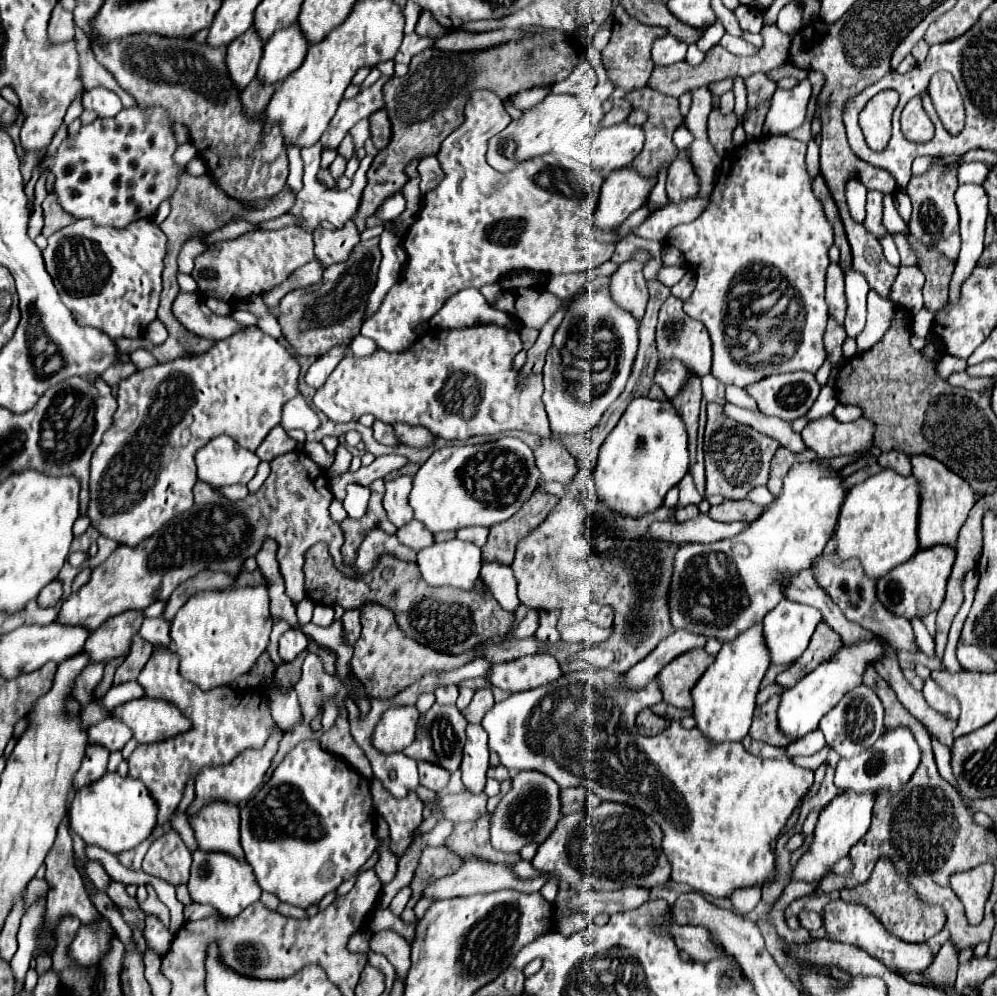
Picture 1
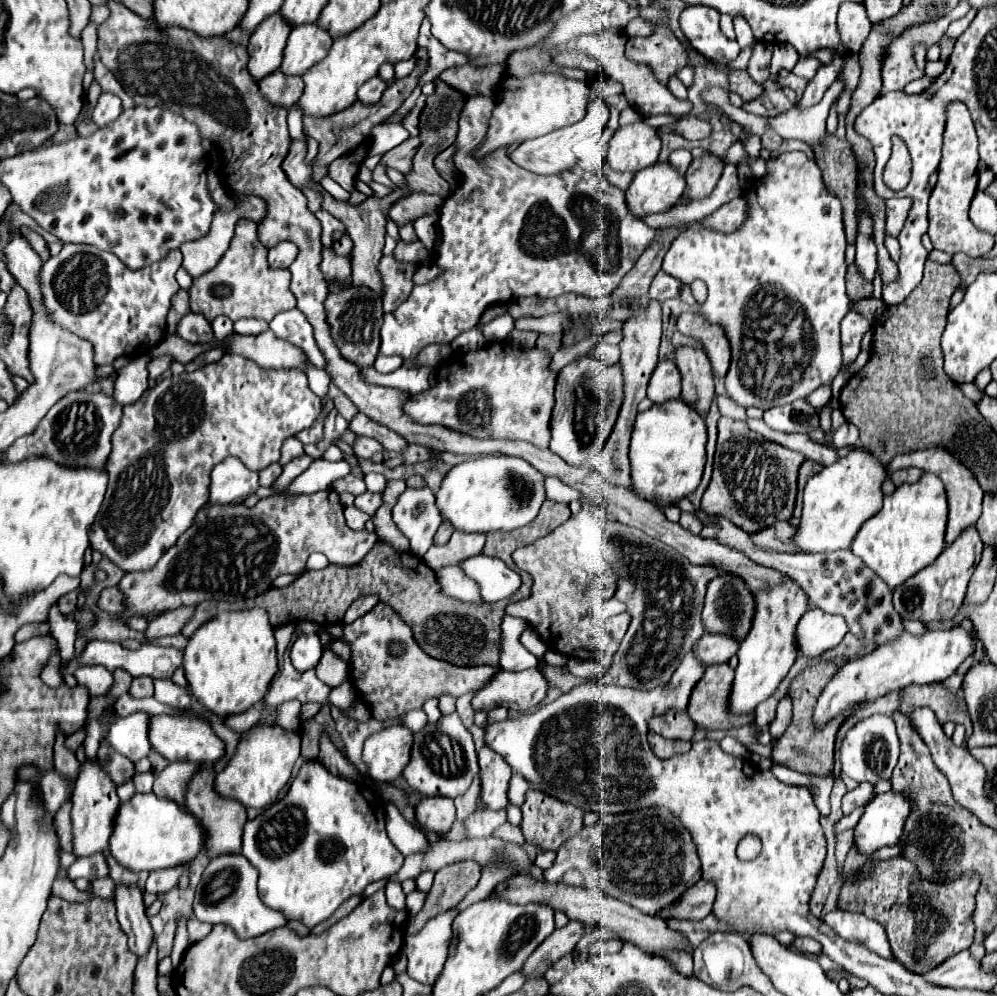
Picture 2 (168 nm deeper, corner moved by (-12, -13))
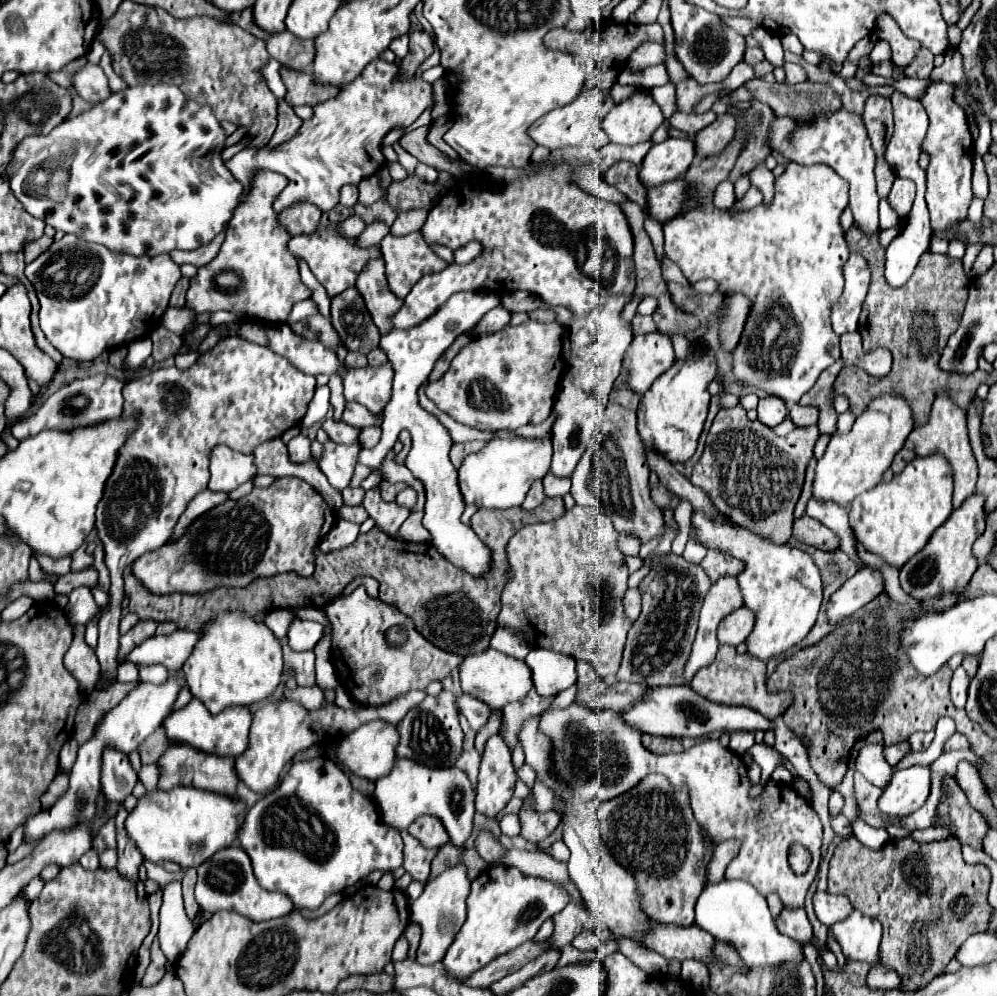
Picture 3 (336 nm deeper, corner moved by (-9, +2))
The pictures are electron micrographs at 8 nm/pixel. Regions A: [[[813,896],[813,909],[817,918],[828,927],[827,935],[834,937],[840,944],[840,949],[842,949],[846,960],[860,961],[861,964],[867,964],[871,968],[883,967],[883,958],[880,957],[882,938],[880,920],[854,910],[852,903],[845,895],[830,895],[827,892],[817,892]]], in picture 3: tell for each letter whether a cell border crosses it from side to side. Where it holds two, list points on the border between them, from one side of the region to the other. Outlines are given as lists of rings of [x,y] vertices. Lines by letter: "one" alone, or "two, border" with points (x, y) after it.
A: two, border (853, 910), (842, 920), (827, 926)

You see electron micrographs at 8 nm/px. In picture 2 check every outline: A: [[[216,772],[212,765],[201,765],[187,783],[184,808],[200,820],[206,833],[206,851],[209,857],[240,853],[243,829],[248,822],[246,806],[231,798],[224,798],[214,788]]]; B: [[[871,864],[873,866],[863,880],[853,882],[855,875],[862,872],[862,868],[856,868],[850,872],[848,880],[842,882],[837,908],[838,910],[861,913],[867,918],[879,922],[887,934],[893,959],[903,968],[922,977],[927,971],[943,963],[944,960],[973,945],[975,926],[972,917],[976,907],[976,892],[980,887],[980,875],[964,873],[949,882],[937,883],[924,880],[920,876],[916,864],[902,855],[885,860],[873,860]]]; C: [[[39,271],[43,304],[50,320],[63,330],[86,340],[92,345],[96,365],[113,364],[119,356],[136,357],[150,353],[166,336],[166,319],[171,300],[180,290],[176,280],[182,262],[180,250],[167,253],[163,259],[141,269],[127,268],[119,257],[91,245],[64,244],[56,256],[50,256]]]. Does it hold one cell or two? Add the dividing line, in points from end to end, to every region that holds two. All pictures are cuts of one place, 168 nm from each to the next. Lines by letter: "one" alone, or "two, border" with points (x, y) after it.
A: one
B: one
C: one

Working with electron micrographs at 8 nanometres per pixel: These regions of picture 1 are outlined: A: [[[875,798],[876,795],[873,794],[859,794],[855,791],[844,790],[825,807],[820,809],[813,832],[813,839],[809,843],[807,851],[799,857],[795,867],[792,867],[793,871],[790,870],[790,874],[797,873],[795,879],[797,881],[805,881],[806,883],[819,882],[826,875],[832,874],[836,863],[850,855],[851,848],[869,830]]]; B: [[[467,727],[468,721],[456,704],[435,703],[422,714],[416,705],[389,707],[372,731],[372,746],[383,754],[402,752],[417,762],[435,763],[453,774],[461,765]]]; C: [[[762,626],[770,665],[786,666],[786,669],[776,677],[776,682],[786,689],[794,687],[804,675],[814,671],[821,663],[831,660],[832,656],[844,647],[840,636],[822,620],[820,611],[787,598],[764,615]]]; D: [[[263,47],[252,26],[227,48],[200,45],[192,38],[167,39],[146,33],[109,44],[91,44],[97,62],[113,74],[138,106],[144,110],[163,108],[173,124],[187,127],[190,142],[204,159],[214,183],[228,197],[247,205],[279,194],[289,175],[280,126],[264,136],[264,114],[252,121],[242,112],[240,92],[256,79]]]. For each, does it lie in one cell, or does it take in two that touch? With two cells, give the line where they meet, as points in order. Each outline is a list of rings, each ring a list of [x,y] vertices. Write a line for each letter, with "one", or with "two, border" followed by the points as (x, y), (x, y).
A: one
B: two, border (420, 714), (415, 728), (414, 739), (401, 751)
C: two, border (822, 621), (814, 629), (806, 648), (786, 666)
D: two, border (226, 48), (224, 56), (226, 71), (231, 82), (240, 91)

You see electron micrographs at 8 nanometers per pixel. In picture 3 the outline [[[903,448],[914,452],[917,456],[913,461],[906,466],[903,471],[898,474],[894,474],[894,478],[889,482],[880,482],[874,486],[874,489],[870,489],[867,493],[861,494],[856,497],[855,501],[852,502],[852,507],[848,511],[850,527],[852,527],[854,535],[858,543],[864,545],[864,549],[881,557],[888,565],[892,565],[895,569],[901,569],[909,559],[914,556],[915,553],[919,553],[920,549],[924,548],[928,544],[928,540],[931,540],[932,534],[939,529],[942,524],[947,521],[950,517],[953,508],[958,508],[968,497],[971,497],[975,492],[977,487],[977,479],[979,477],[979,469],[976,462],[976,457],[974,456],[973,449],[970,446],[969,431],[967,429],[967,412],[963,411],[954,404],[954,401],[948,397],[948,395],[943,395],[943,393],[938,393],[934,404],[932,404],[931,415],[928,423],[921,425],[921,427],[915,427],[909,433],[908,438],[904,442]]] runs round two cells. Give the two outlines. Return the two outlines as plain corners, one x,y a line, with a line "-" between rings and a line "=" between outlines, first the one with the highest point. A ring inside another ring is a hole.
938,393
932,404
931,415
928,423
915,427
909,433
903,448
914,452
917,456
928,456
939,453
948,460
949,468
952,468
953,478
953,508
958,508
968,497
971,497
977,487
979,469
970,446
969,431
967,429
967,412
954,404
954,401
=
936,453
928,456
916,456
903,471
894,474
889,482
880,482
867,493
856,497
852,507
848,511
850,527
858,543
864,545
864,549
881,557
888,565
895,569
901,569
915,553
928,544
932,534
947,521
953,510
953,478
952,468
949,468
948,460

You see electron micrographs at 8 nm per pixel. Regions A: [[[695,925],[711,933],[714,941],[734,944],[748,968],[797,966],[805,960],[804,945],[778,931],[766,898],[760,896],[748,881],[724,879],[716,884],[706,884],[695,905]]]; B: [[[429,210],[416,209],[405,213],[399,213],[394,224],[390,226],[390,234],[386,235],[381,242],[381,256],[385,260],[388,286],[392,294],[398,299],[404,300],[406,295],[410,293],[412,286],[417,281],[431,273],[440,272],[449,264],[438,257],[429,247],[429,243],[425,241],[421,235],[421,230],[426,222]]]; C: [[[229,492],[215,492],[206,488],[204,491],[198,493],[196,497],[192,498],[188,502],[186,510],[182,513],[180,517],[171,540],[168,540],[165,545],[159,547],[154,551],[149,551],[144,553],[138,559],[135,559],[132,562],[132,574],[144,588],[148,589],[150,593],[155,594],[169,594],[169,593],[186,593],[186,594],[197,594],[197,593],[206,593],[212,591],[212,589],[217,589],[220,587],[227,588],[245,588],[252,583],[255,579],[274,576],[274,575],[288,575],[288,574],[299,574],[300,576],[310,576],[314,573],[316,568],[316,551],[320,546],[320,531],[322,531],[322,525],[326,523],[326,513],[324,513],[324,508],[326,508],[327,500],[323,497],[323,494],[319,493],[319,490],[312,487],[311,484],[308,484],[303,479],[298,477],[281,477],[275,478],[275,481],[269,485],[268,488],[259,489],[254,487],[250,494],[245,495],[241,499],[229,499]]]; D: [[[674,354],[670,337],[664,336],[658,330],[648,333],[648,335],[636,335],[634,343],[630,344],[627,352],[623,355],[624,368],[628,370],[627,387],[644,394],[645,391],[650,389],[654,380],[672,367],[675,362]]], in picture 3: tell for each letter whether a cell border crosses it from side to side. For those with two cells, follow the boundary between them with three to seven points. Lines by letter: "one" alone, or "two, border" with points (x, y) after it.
A: one
B: two, border (420, 232), (415, 230), (402, 235), (390, 234)
C: two, border (228, 499), (197, 516), (183, 533), (171, 540)
D: one

